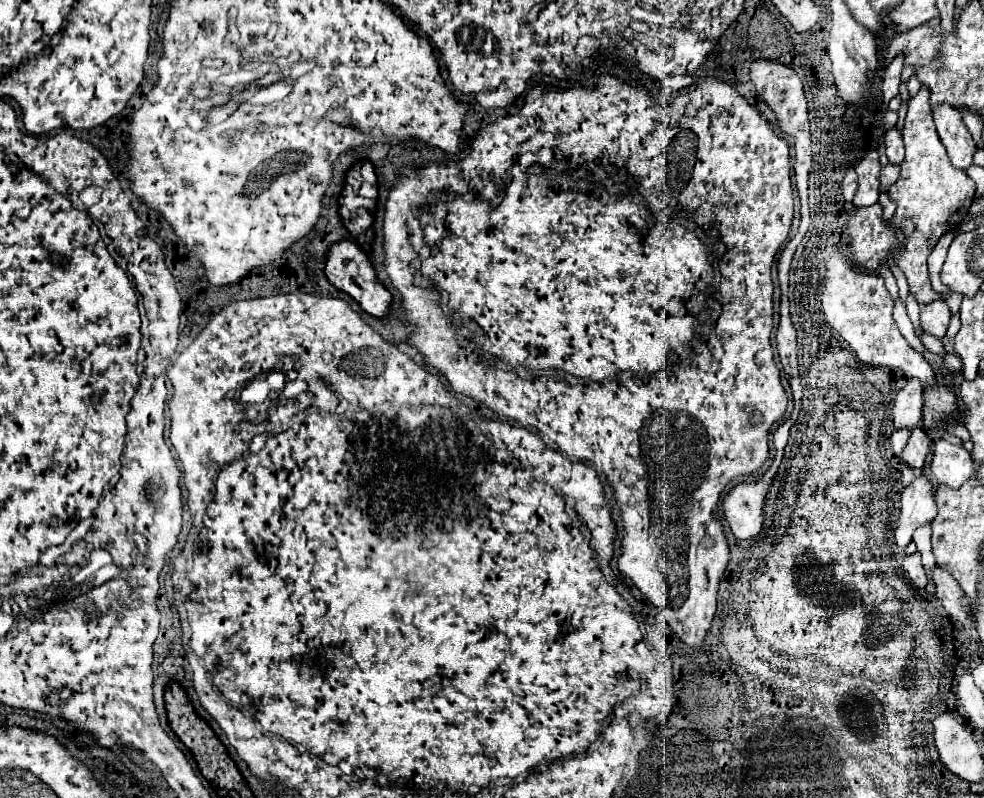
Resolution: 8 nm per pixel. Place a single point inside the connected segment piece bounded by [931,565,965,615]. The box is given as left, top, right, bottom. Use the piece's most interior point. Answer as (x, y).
(948, 591)

